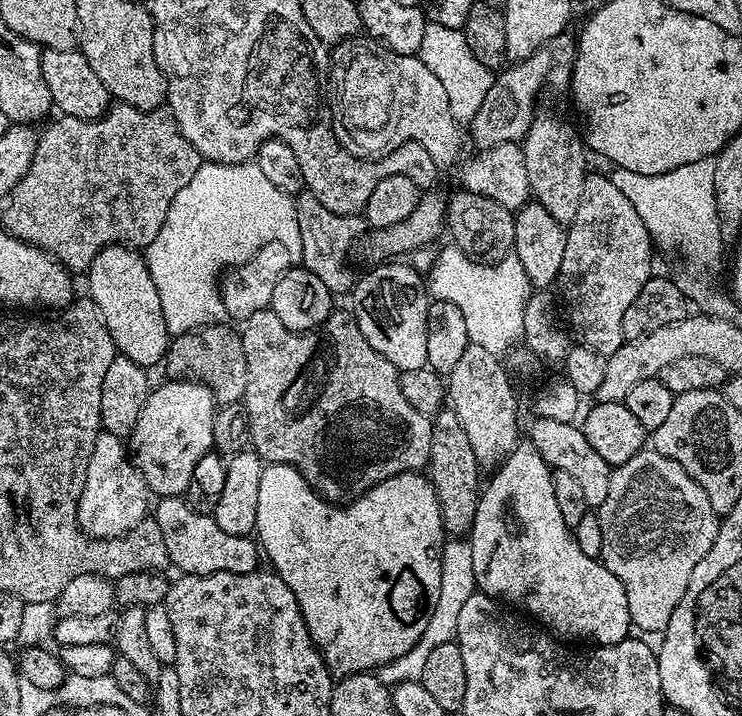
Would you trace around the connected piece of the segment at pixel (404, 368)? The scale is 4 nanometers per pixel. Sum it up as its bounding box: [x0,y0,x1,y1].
[350,262,430,372]

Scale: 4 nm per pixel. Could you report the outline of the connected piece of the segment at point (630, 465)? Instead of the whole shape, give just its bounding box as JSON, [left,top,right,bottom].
[598,450,720,633]

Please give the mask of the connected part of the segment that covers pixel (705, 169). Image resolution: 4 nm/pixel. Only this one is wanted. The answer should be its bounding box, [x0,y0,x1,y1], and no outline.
[610,156,726,268]

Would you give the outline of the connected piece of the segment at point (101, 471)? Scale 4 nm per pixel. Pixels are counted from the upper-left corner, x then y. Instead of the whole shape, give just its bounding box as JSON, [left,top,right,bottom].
[74,430,150,540]

